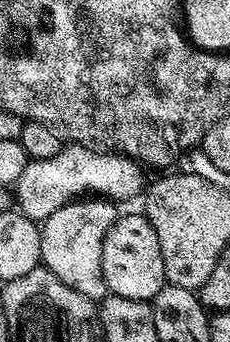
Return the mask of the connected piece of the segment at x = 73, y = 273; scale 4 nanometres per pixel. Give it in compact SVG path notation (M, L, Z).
M88 196L66 203L40 226L42 265L54 272L62 284L74 288L74 292L82 292L82 296L97 304L109 295L106 276L102 276L102 244L106 240L106 232L110 232L116 223L116 208L117 203L106 197Z

